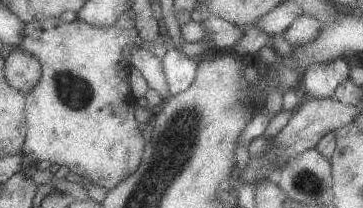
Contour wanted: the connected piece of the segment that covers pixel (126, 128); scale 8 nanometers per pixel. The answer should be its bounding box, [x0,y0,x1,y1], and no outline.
[16,17,145,191]

